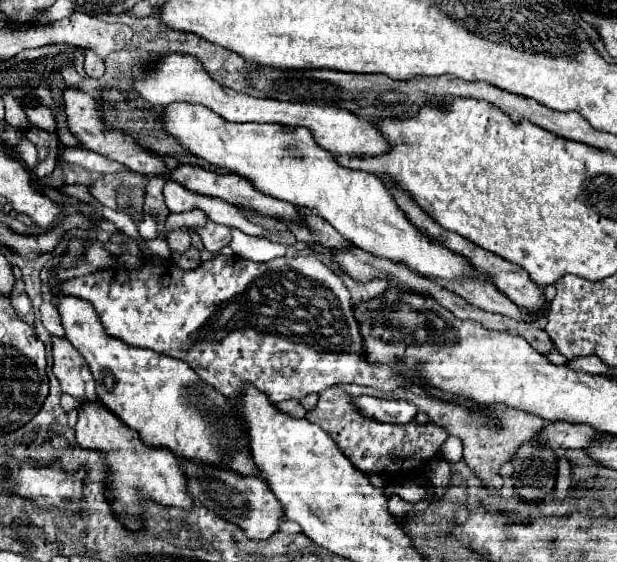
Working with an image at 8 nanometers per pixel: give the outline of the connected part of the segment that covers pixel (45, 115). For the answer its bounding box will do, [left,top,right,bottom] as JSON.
[24,103,58,137]

